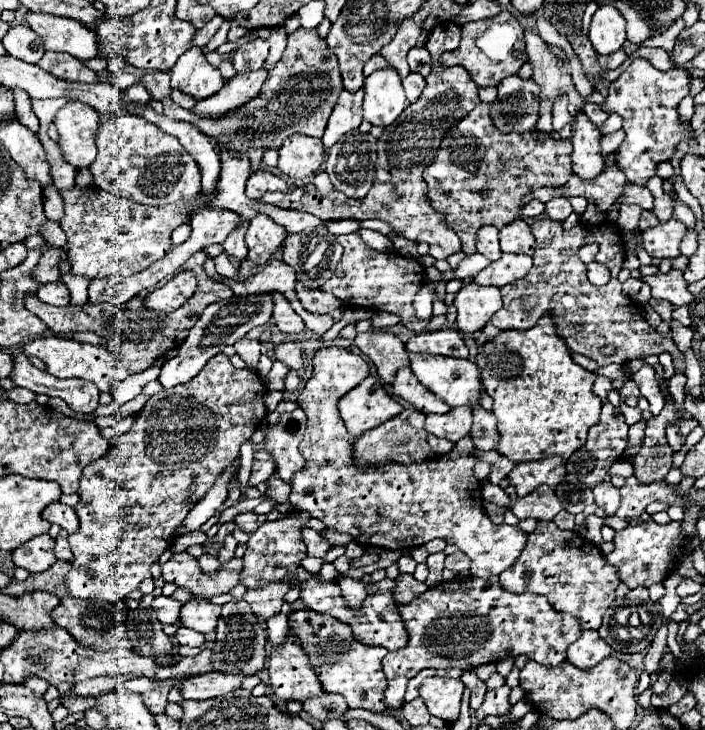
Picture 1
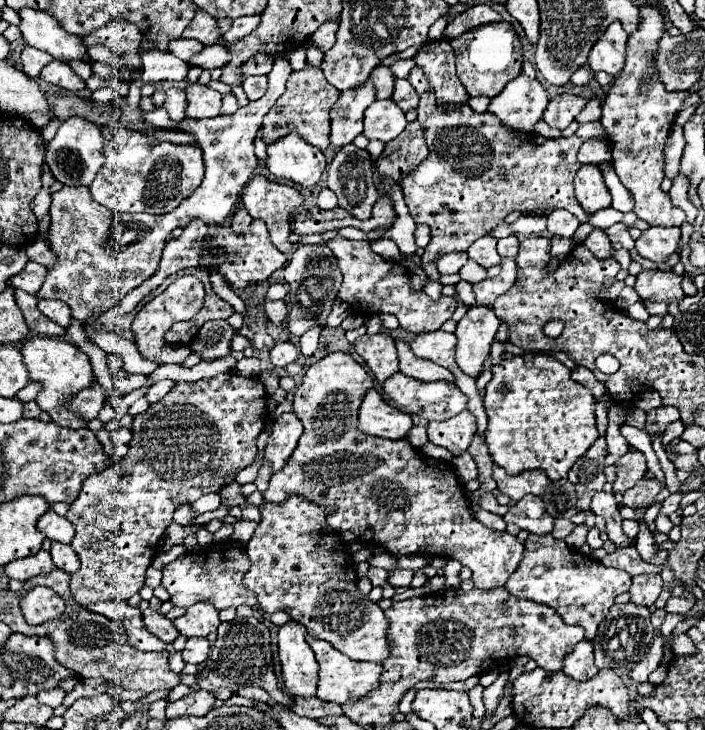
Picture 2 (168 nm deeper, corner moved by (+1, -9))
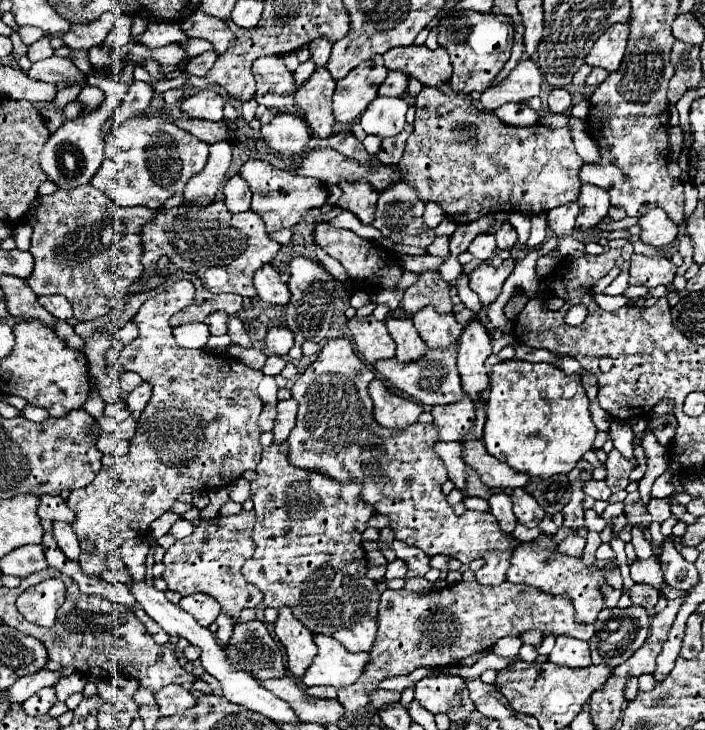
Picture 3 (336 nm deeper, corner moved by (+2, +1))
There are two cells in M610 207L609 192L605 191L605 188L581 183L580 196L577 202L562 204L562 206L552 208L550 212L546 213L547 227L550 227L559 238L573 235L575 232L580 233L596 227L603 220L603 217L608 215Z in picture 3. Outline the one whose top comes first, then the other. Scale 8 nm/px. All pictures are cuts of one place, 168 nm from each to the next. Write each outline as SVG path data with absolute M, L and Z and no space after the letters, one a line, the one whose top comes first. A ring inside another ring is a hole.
M581 183L580 196L577 200L580 211L575 221L576 232L580 233L596 227L611 207L609 192L587 183Z
M570 202L552 208L550 212L546 213L547 227L550 227L559 238L573 235L576 232L575 221L579 211L580 208L577 202Z

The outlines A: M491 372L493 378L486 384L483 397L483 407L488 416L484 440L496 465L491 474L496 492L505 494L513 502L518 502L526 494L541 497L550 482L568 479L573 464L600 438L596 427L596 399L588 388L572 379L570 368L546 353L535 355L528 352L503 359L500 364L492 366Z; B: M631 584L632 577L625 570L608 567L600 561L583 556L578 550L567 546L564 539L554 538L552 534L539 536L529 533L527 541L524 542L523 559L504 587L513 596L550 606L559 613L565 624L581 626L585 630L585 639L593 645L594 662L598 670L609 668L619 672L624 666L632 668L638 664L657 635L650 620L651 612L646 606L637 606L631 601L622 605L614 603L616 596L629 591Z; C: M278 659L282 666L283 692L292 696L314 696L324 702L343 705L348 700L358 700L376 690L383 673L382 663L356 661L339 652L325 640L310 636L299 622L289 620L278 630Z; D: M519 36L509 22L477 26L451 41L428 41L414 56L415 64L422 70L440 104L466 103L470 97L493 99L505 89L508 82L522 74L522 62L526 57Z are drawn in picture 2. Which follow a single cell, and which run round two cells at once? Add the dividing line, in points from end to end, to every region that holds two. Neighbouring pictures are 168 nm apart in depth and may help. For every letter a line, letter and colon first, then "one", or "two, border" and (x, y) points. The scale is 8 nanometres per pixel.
A: two, border (496, 466), (504, 468), (513, 475), (527, 469), (538, 469), (550, 481)
B: two, border (614, 603), (609, 608), (606, 616), (598, 624), (592, 641)
C: two, border (307, 633), (305, 640), (318, 664), (316, 694)
D: two, border (449, 41), (448, 44), (455, 57), (456, 76), (469, 97)

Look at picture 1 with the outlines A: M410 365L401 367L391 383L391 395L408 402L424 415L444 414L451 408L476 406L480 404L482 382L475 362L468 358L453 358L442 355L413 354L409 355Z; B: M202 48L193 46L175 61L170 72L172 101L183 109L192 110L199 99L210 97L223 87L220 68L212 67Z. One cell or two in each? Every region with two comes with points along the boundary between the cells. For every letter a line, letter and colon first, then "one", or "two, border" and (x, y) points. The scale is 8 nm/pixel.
A: two, border (409, 365), (413, 374), (450, 408)
B: two, border (173, 90), (186, 92), (197, 100)

